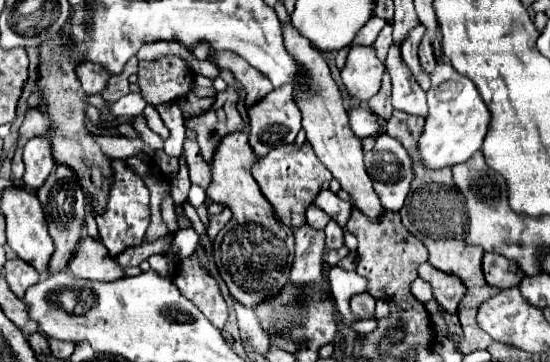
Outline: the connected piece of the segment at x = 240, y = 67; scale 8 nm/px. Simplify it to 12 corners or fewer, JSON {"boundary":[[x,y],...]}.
{"boundary":[[215,52],[219,68],[231,70],[247,90],[245,108],[273,90],[269,78],[235,52]]}

